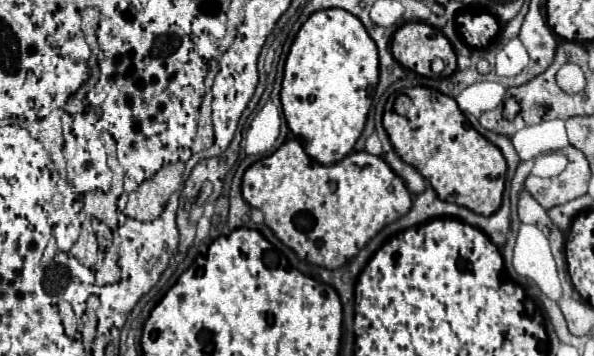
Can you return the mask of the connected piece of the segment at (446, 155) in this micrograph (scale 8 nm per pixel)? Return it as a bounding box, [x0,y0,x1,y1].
[383,86,507,216]

